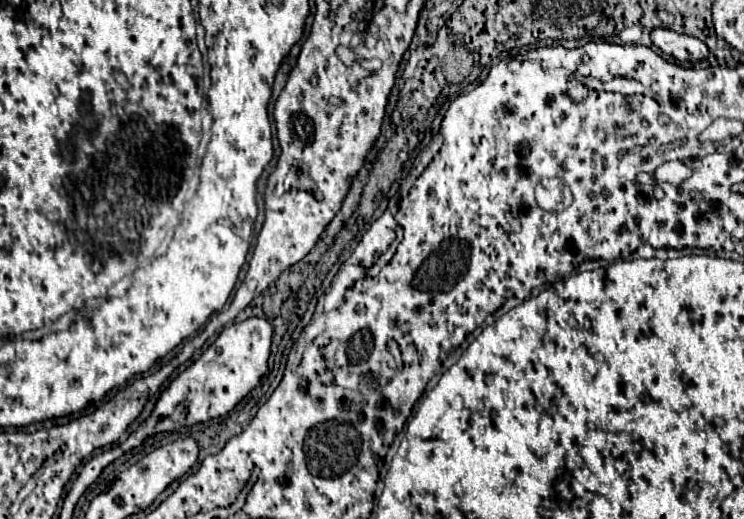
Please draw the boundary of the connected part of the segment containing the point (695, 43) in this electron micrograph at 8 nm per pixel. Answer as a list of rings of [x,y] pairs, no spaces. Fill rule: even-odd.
[[[656,28],[652,30],[652,42],[656,48],[660,48],[664,54],[680,60],[680,62],[700,62],[708,56],[708,46],[686,34],[678,34],[668,28]]]

